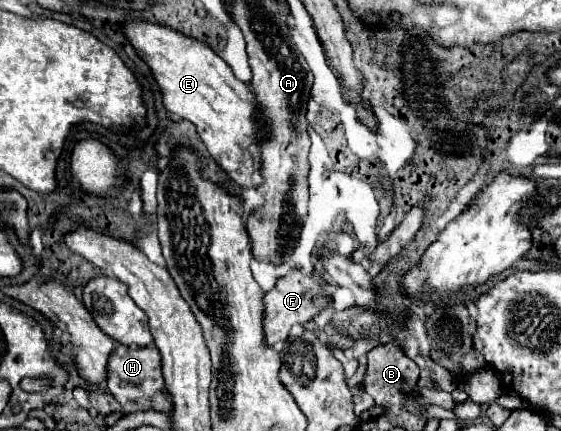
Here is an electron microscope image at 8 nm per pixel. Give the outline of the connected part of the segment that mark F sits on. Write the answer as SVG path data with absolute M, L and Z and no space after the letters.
M292 269L286 277L282 277L276 287L264 295L264 341L268 341L268 345L274 345L286 339L294 323L306 323L322 309L326 309L328 299L320 295L322 289L322 285L302 275L298 269Z

